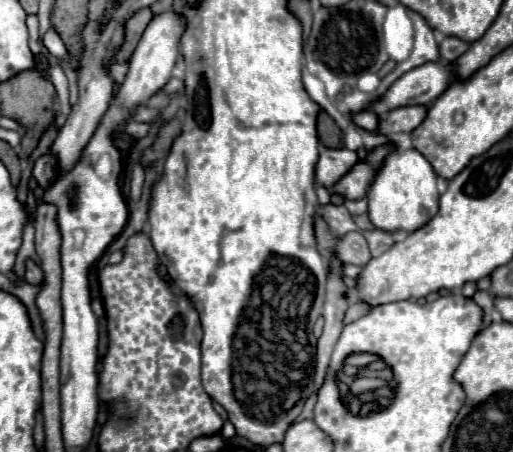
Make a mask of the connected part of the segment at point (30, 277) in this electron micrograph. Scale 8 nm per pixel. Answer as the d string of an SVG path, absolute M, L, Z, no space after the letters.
M26 258L26 274L24 274L24 280L28 284L34 284L34 286L38 286L42 282L42 270L38 268L38 264L32 258Z

